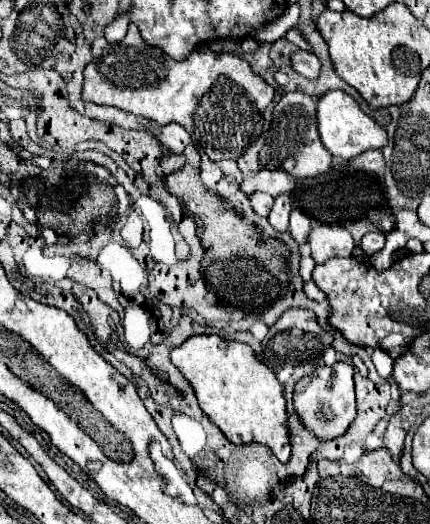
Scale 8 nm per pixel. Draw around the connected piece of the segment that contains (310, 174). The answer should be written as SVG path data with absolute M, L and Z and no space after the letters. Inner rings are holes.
M286 92L280 102L274 106L270 136L266 146L260 150L260 160L264 168L284 168L294 178L314 178L324 174L332 166L332 154L324 148L318 122L316 122L316 102L318 96L310 96L304 92Z

